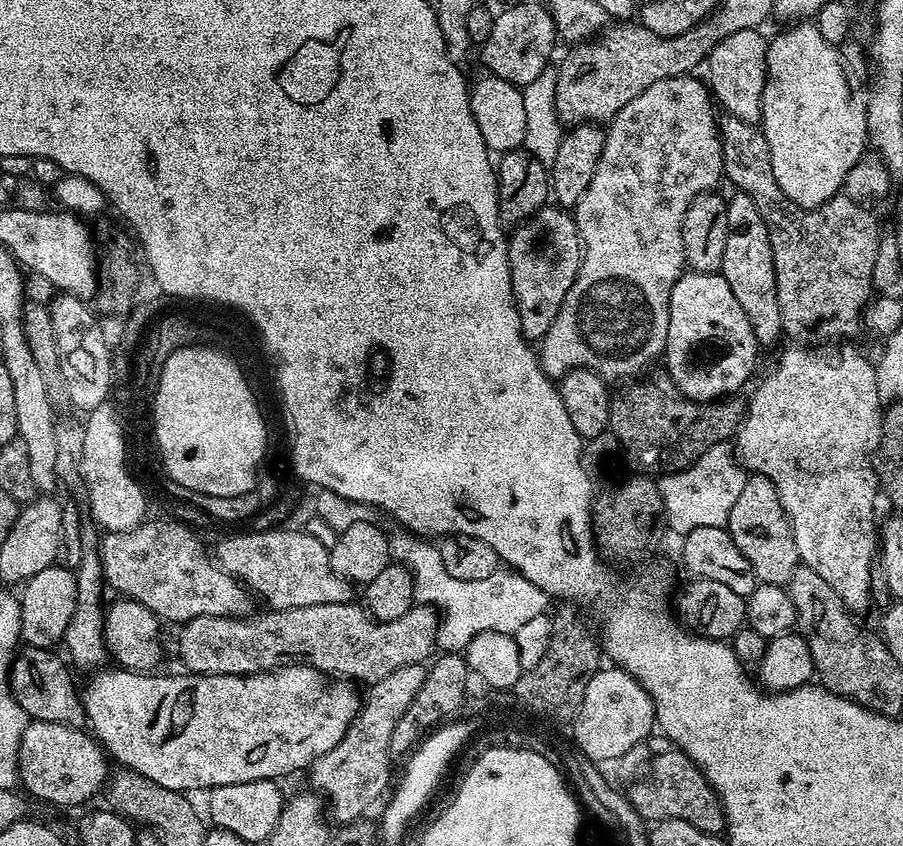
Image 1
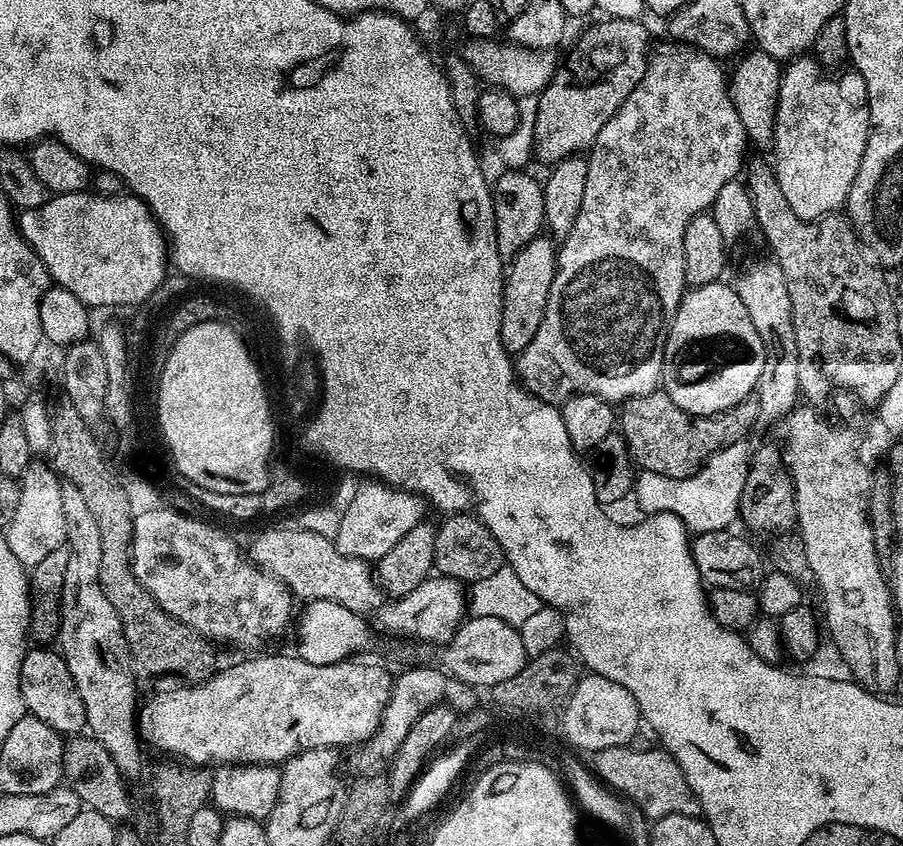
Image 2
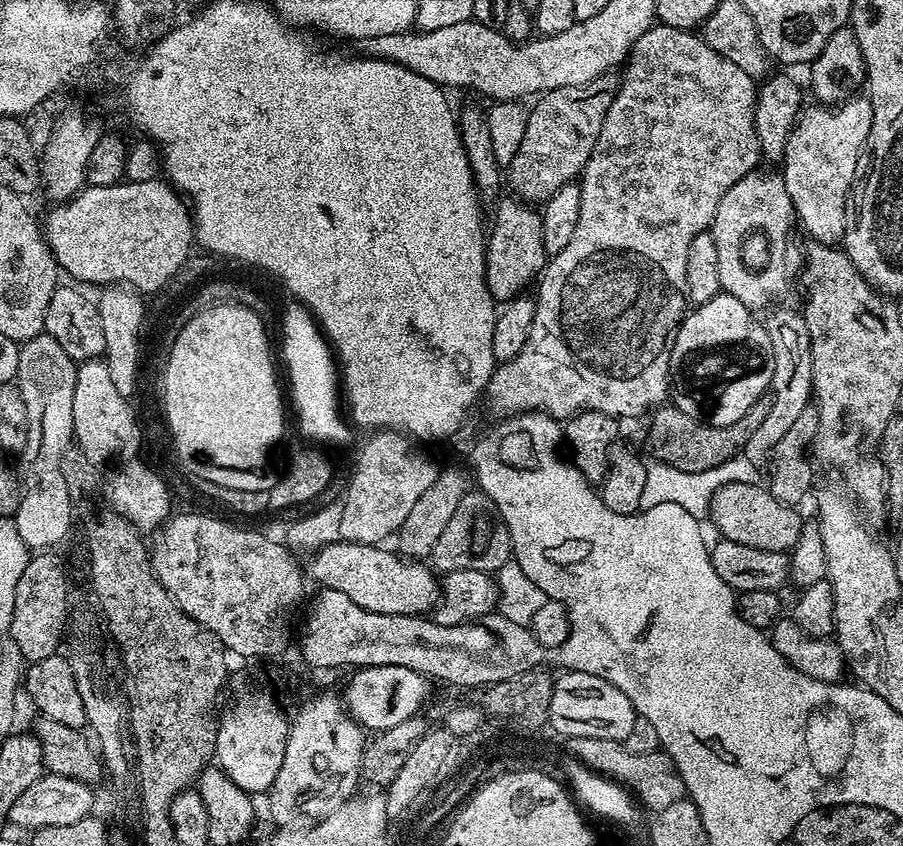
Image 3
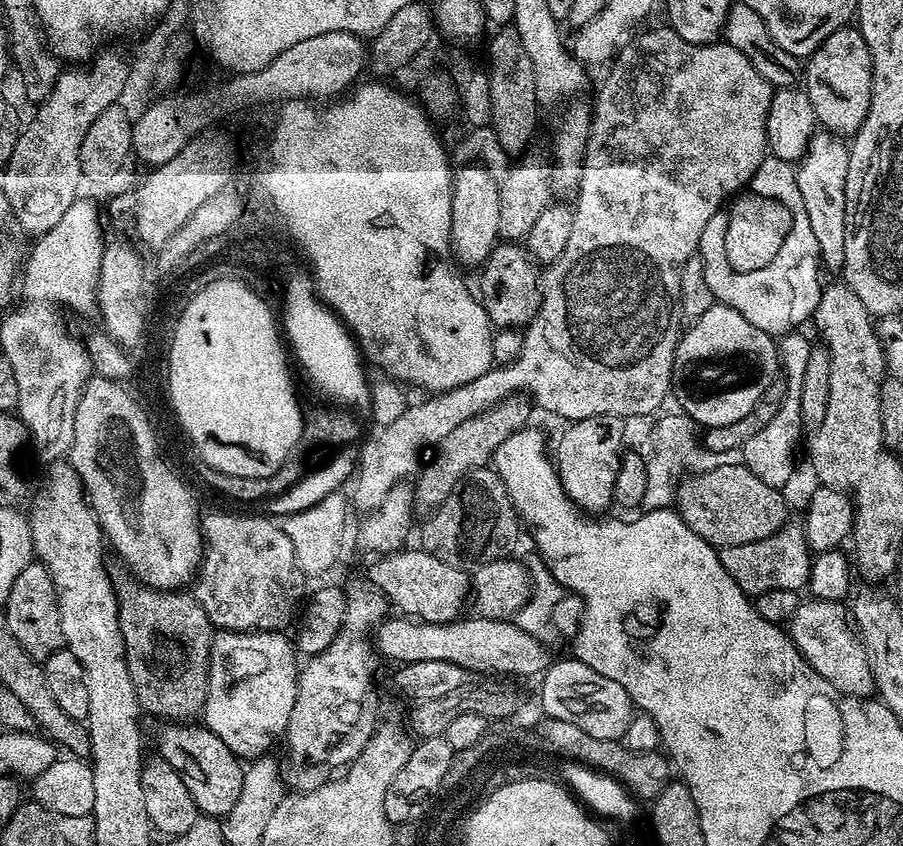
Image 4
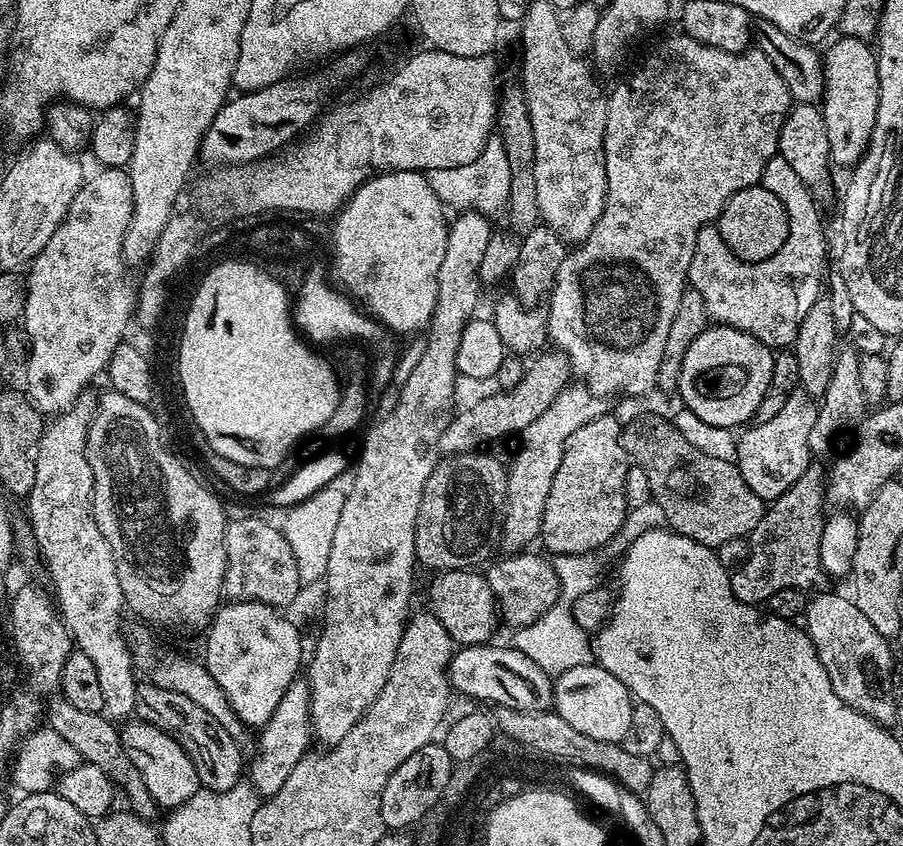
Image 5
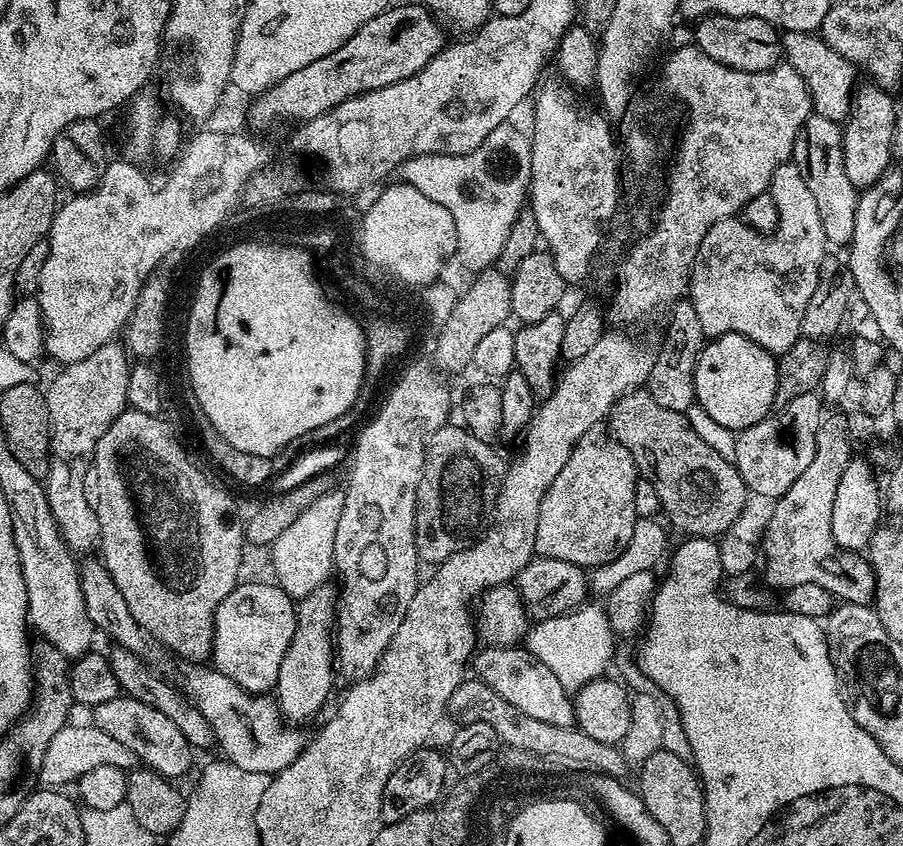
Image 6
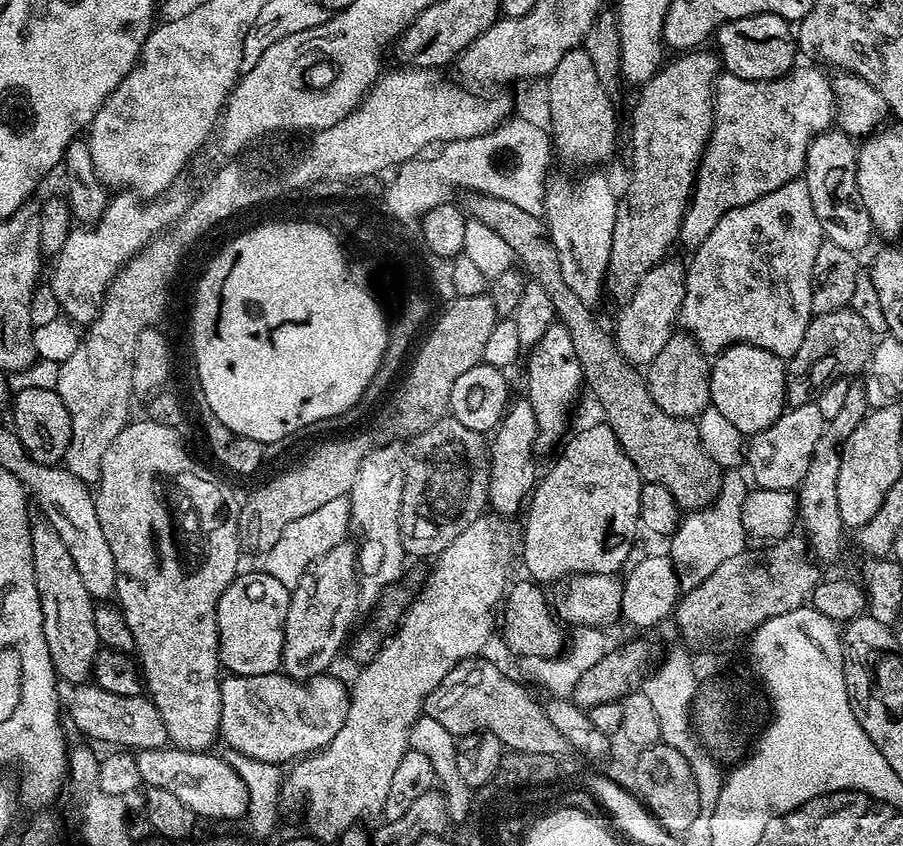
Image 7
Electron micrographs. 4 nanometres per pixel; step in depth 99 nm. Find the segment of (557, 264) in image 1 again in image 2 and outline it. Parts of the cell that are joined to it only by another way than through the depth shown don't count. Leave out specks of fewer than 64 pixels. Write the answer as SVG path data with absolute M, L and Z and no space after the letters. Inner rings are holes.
M541 234L526 242L526 246L522 246L522 250L518 250L518 254L511 257L507 265L502 298L502 346L509 354L519 354L526 350L534 334L538 334L542 318L546 318L546 302L554 282L557 257L557 245L547 235Z

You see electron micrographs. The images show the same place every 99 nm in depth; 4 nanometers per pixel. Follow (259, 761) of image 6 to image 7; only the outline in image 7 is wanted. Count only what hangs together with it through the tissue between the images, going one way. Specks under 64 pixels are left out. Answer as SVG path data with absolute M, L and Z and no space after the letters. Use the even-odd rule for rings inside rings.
M280 672L266 675L233 676L221 679L220 698L220 736L231 751L242 753L256 761L276 765L291 763L315 751L326 747L338 734L349 713L351 695L346 684L342 684L332 674L315 676L308 681L298 681Z

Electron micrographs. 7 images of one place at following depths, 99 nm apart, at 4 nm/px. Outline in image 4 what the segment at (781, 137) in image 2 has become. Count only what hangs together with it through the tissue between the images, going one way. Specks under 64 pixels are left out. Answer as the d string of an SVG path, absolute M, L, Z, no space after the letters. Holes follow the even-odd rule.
M820 130L813 135L802 159L795 165L798 191L802 194L802 206L806 206L806 218L814 230L818 242L820 263L825 269L839 273L844 266L846 246L846 174L848 173L849 145L841 137Z

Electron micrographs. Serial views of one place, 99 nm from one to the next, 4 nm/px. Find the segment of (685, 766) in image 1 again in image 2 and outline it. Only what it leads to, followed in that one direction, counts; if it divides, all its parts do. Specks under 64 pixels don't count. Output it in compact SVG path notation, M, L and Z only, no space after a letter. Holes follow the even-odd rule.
M629 746L623 748L607 748L606 750L598 750L591 753L590 768L593 773L613 793L619 794L625 801L634 803L640 807L641 817L647 818L649 821L655 822L666 818L670 814L686 814L687 816L700 816L702 812L702 800L696 797L697 789L690 782L686 782L686 774L682 774L682 770L678 766L678 762L670 755L670 753L661 750L659 747L642 753L634 750Z

